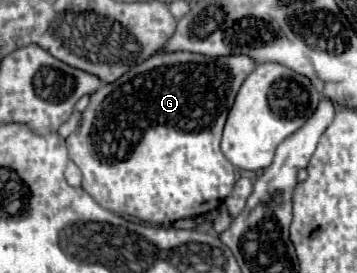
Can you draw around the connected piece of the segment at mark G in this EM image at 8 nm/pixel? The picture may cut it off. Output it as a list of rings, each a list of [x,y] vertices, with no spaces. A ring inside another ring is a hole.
[[[188,51],[156,53],[132,67],[114,83],[92,93],[78,129],[66,139],[70,159],[82,171],[82,189],[104,209],[132,215],[154,225],[172,225],[182,217],[196,217],[216,209],[232,191],[234,165],[220,151],[226,115],[242,81],[256,69],[256,61],[244,55],[206,57]]]

